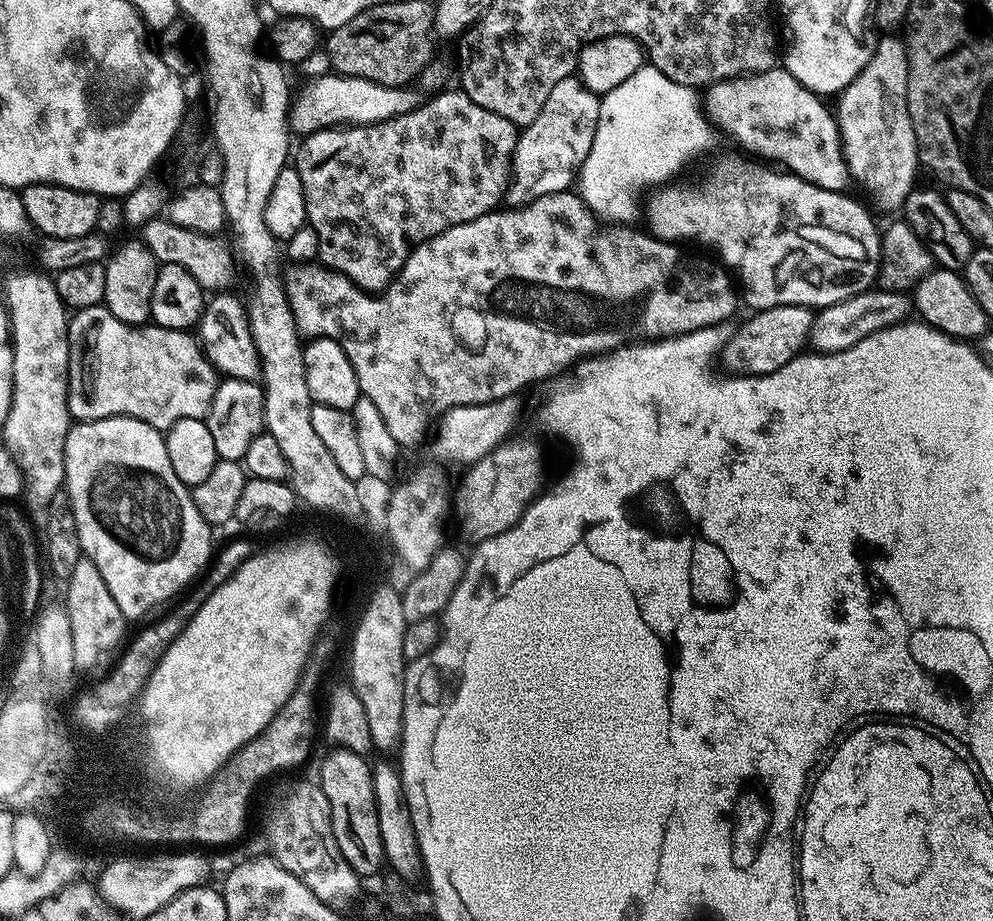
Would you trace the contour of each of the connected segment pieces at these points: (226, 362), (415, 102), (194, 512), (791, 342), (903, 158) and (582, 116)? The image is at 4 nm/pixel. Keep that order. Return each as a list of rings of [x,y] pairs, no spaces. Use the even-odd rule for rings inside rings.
[[[220,290],[207,297],[198,325],[200,346],[217,373],[233,380],[257,381],[262,374],[260,355],[254,346],[253,334],[248,328],[248,310],[241,297],[239,300],[230,293],[228,290]]]
[[[320,76],[312,84],[312,92],[304,92],[290,108],[290,128],[293,133],[300,132],[301,137],[309,136],[323,128],[351,126],[353,124],[377,124],[402,114],[410,114],[410,110],[419,108],[422,95],[416,86],[395,88],[382,86],[378,82],[370,82],[366,78],[353,76]]]
[[[111,416],[101,420],[81,420],[69,427],[68,437],[66,438],[64,488],[72,504],[72,514],[74,522],[77,523],[80,548],[86,559],[94,562],[94,566],[98,566],[98,574],[102,574],[103,580],[106,581],[106,590],[110,590],[114,602],[118,602],[118,610],[122,610],[125,621],[128,622],[138,619],[139,616],[146,615],[151,608],[156,608],[159,604],[165,603],[164,605],[167,605],[169,603],[167,600],[171,596],[177,595],[176,597],[179,597],[209,567],[210,561],[214,556],[214,548],[212,552],[213,529],[204,521],[202,514],[198,514],[198,506],[194,506],[194,498],[189,485],[182,483],[178,478],[178,474],[174,474],[174,466],[170,466],[170,454],[166,454],[164,438],[165,433],[161,429],[129,416]]]
[[[774,306],[759,309],[752,317],[733,331],[726,346],[726,357],[733,369],[744,374],[766,376],[768,373],[786,366],[786,362],[801,355],[809,347],[812,338],[814,312],[802,306]]]
[[[884,34],[875,41],[870,62],[839,93],[840,105],[835,105],[834,115],[840,128],[840,141],[844,143],[844,157],[853,179],[865,184],[873,196],[888,208],[903,209],[906,198],[917,187],[916,168],[920,155],[916,153],[916,135],[910,122],[908,109],[908,45],[899,35]]]
[[[571,76],[551,85],[541,114],[517,137],[505,205],[517,210],[540,197],[567,191],[593,145],[599,113],[599,95],[590,92],[577,77]]]

